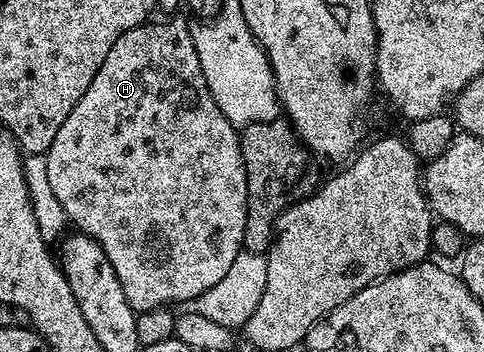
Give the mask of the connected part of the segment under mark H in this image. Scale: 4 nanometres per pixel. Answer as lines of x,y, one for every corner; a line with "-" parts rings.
178,19
160,20
160,25
144,23
125,31
117,43
113,43
113,51
105,55
105,63
93,75
93,83
89,83
89,91
81,95
77,107
69,111
69,119
61,123
61,131
57,131
57,139
46,151
49,186
53,195
64,209
68,222
78,232
93,239
105,251
109,263
113,263
113,271
117,271
117,279
121,283
121,291
125,291
125,299
129,299
129,307
136,313
153,311
174,306
174,301
194,302
209,287
215,286
225,271
233,267
233,259
243,249
245,235
245,219
247,218
247,176
241,159
239,133
236,126
225,119
221,107
213,99
209,91
209,83
205,83
205,75
201,71
201,59
197,59
197,47
193,47
193,39
188,22

